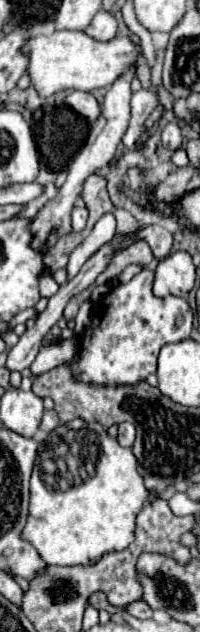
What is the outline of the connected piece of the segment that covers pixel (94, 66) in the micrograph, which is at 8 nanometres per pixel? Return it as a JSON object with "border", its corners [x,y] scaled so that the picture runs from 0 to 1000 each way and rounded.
{"border":[[[270,30],[185,35],[140,44],[150,60],[125,76],[145,76],[145,117],[155,133],[205,152],[255,152],[295,142],[425,142],[525,139],[565,127],[625,120],[655,104],[685,104],[705,89],[705,70],[635,57],[575,57],[565,63],[465,63],[425,51],[385,47],[285,47]]]}

